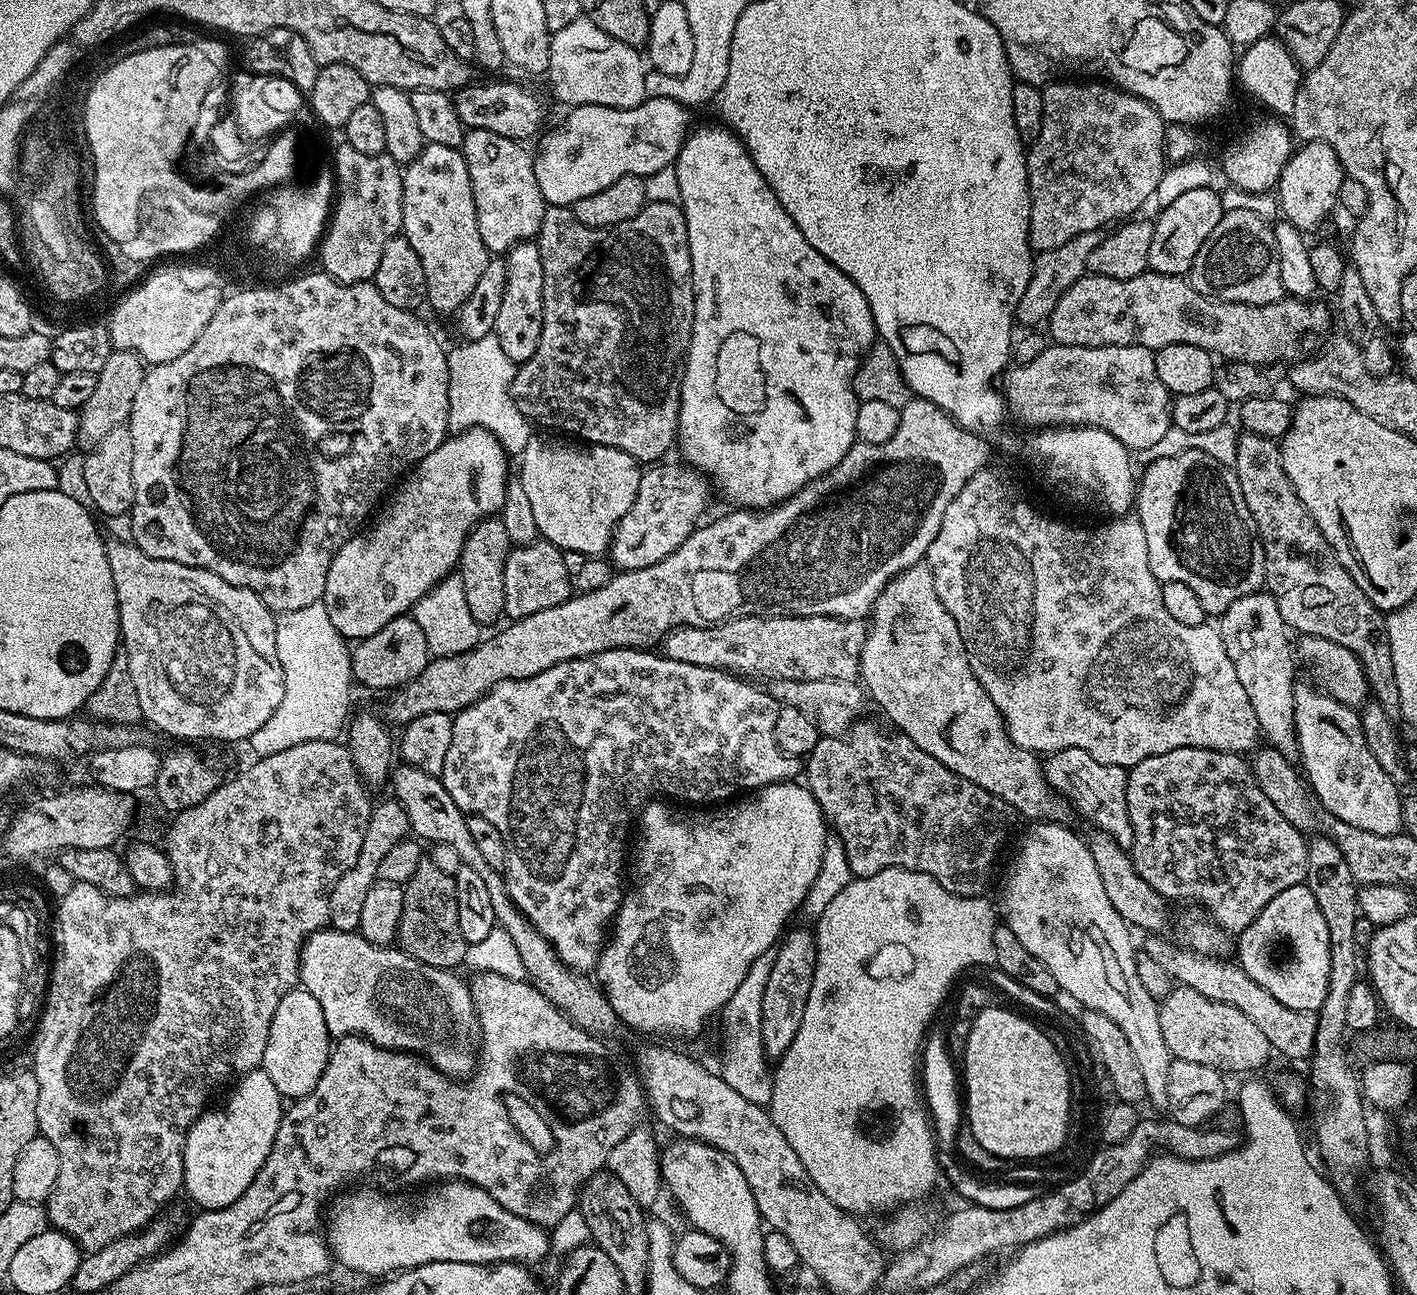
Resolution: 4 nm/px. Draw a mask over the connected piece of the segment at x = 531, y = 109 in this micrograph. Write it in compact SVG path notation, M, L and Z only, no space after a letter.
M492 78L489 84L473 82L455 89L454 99L458 118L462 118L465 129L490 130L493 134L502 134L502 138L528 142L544 120L544 108L540 105L539 98L520 84L496 79L500 78Z

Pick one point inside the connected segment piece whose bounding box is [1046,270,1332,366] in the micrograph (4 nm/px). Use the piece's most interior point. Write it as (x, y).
(1153, 310)

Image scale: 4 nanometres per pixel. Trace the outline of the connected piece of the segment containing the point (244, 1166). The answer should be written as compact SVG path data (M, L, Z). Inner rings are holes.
M263 1067L246 1072L235 1081L232 1093L228 1096L224 1108L213 1107L201 1112L200 1117L192 1123L186 1134L184 1143L184 1186L183 1191L197 1204L197 1209L225 1208L238 1198L242 1198L245 1190L252 1185L258 1170L262 1170L262 1162L270 1154L270 1146L274 1146L274 1138L278 1134L280 1119L285 1109L280 1108L282 1097L278 1086L270 1082L270 1074L266 1074Z

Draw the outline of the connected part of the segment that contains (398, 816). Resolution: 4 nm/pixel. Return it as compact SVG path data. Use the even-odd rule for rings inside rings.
M387 798L375 805L370 814L370 822L366 826L366 838L362 838L362 851L358 853L358 862L338 878L338 882L330 893L330 918L331 927L337 928L340 932L355 932L362 922L362 905L366 899L366 894L371 890L372 885L378 879L378 862L382 862L382 857L391 848L398 846L409 835L410 829L406 810L395 798Z

